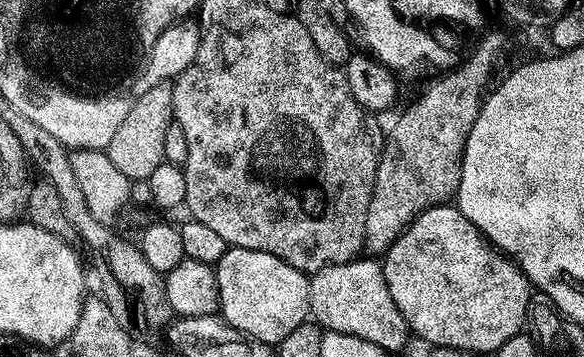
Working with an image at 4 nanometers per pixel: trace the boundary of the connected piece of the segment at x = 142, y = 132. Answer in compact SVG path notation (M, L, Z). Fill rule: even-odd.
M165 80L154 88L141 90L131 99L132 107L126 112L126 120L114 131L106 153L110 161L130 180L146 180L158 164L164 162L166 148L166 130L174 125L172 109L174 108L174 92L172 82Z

